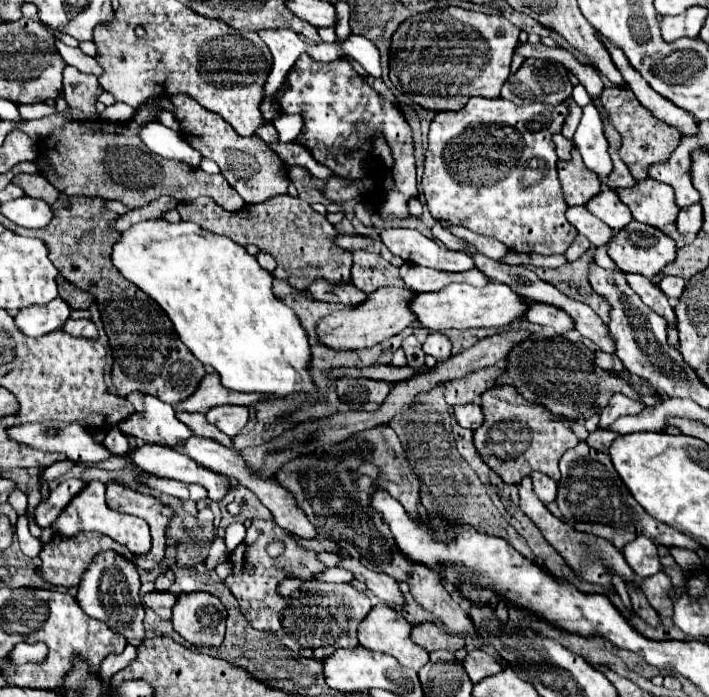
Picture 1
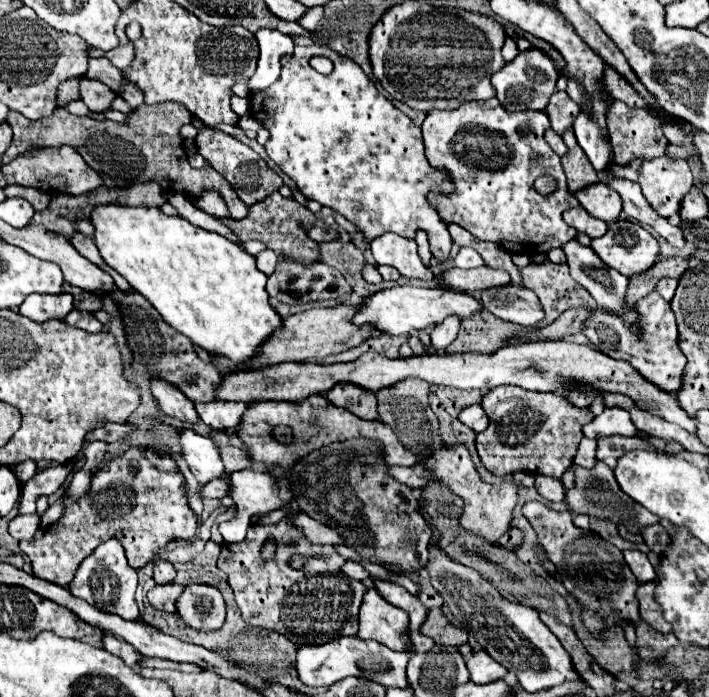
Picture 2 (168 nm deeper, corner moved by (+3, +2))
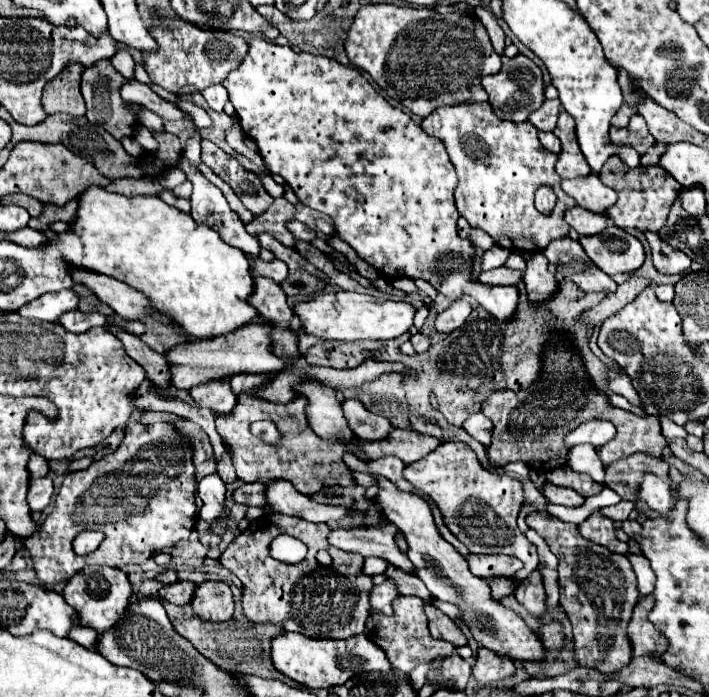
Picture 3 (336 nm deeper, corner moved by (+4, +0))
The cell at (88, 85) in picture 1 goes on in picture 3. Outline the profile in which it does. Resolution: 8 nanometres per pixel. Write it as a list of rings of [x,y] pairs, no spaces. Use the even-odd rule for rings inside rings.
[[[110,60],[96,62],[96,66],[86,68],[82,74],[82,96],[86,100],[88,122],[104,126],[104,130],[108,130],[116,140],[122,136],[132,136],[132,126],[136,124],[136,118],[124,108],[124,100],[120,98],[120,88],[124,82],[126,78],[114,70]]]

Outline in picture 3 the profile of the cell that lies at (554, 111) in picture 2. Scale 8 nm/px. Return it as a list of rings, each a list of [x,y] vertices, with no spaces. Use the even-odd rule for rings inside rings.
[[[558,98],[556,100],[544,100],[544,106],[540,106],[540,110],[536,110],[536,112],[532,112],[528,120],[540,130],[552,132],[556,128],[560,110],[562,110],[562,104]]]

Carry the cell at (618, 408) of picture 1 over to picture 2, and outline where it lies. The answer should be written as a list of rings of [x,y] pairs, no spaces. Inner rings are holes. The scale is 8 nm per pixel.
[[[605,408],[603,414],[595,416],[589,424],[585,424],[583,434],[589,438],[603,436],[635,436],[635,426],[629,418],[629,412],[623,408]]]

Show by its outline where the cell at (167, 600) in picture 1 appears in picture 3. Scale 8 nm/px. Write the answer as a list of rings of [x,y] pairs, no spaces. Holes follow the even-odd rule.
[[[174,582],[170,586],[164,586],[158,592],[158,596],[160,596],[160,600],[166,600],[166,602],[176,604],[176,606],[182,606],[182,604],[190,602],[190,598],[194,594],[194,588],[196,588],[194,582]]]

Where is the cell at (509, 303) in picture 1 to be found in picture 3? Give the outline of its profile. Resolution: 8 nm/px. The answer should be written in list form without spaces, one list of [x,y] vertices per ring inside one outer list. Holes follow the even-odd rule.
[[[330,292],[310,298],[308,302],[300,302],[294,308],[294,314],[300,318],[300,326],[304,334],[312,334],[324,340],[392,340],[408,332],[414,324],[416,308],[408,302],[392,302],[380,300],[374,294],[358,294],[358,292]]]

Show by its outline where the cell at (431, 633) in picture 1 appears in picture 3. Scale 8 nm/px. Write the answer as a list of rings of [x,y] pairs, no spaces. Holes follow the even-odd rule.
[[[426,604],[426,616],[428,616],[428,628],[430,628],[432,638],[446,640],[446,642],[454,644],[456,648],[466,644],[466,636],[464,636],[462,630],[456,626],[456,622],[450,620],[450,618],[448,618],[444,612],[440,612],[436,606]]]

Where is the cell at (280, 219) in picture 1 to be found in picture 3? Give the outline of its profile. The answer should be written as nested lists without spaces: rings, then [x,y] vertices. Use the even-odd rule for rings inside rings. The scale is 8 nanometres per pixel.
[[[276,198],[274,204],[264,214],[254,216],[254,220],[246,224],[246,230],[254,236],[266,232],[276,240],[280,240],[284,246],[294,248],[296,238],[292,236],[290,230],[286,230],[286,222],[294,218],[294,212],[296,212],[294,204],[290,204],[286,198]]]

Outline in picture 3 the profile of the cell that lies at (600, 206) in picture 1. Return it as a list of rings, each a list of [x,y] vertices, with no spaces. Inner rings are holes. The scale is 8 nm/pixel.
[[[590,174],[588,178],[576,178],[576,180],[564,180],[562,190],[576,200],[578,206],[604,214],[610,206],[616,204],[616,192],[600,182],[596,174]]]

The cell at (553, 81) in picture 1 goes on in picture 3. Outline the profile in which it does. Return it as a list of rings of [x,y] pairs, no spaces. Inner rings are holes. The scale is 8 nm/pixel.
[[[518,54],[516,58],[504,58],[502,60],[502,70],[492,76],[482,78],[482,86],[488,92],[488,102],[496,110],[498,118],[504,120],[514,120],[514,122],[524,122],[528,116],[538,110],[544,102],[544,80],[542,80],[542,70],[524,54]]]

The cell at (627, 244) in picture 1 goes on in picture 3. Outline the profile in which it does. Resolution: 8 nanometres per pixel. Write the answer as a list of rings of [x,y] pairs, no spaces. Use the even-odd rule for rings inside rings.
[[[612,226],[596,236],[582,236],[582,248],[590,260],[606,274],[630,274],[644,264],[646,252],[642,242],[626,230]]]

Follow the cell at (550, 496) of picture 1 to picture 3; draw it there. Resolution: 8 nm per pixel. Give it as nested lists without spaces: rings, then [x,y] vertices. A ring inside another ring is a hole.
[[[544,482],[542,486],[542,494],[550,504],[562,504],[562,506],[582,506],[584,498],[580,494],[576,494],[572,488],[564,488],[564,486],[554,486],[550,482]]]

